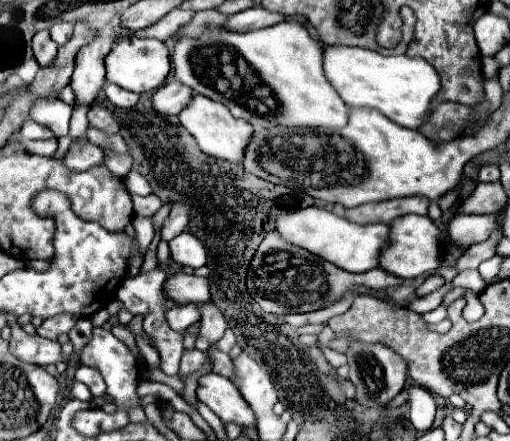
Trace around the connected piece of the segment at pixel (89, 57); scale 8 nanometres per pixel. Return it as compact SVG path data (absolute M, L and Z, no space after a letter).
M98 33L96 41L90 41L90 45L84 45L80 53L76 55L76 69L72 75L72 89L76 93L76 103L92 103L98 95L98 91L104 85L104 53L112 49L118 35L110 33Z

